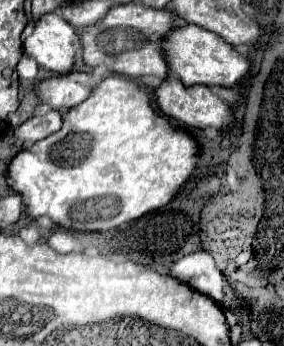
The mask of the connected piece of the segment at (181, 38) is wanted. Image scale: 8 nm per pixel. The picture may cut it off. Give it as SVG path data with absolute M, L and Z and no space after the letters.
M186 24L182 28L174 28L170 36L164 40L166 44L166 60L172 72L176 72L182 80L184 86L222 86L222 88L232 88L240 84L248 72L250 72L250 62L246 56L236 52L230 44L226 44L222 38L218 38L214 32L208 32L200 26Z

